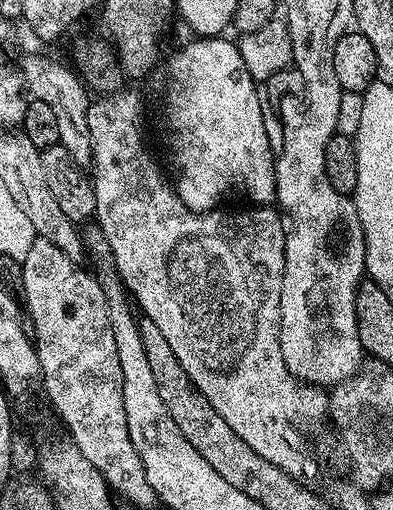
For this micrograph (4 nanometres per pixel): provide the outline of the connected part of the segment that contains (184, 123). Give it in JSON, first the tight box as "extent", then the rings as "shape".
{"extent":[164,37,276,211],"shape":[[[196,37],[185,47],[180,47],[168,59],[164,67],[164,123],[168,126],[168,155],[172,158],[172,167],[176,170],[174,186],[176,195],[182,201],[182,205],[189,207],[191,211],[214,211],[221,206],[220,203],[232,190],[248,191],[247,202],[252,205],[268,205],[276,197],[276,156],[270,137],[266,133],[266,124],[263,121],[261,92],[256,92],[257,80],[250,77],[246,64],[242,62],[242,53],[235,42],[232,43],[225,37]]]}

